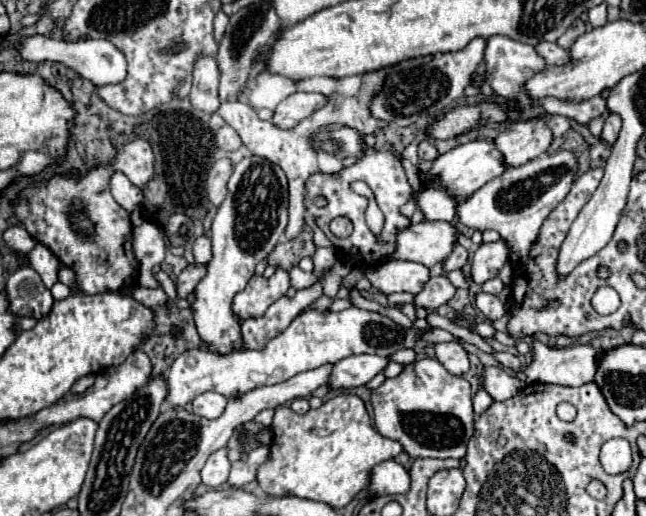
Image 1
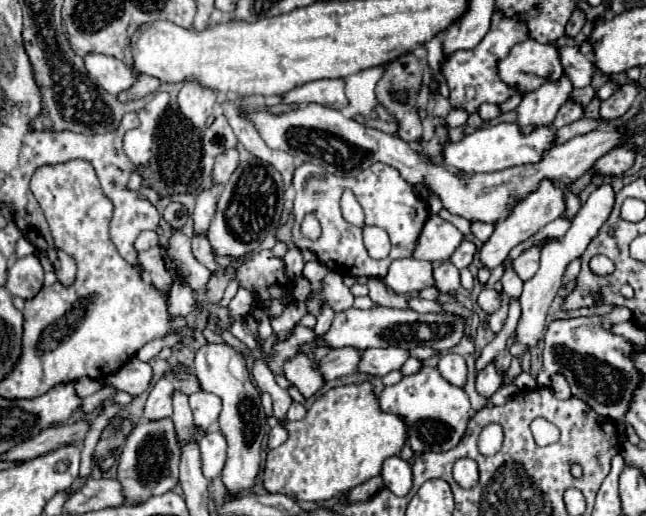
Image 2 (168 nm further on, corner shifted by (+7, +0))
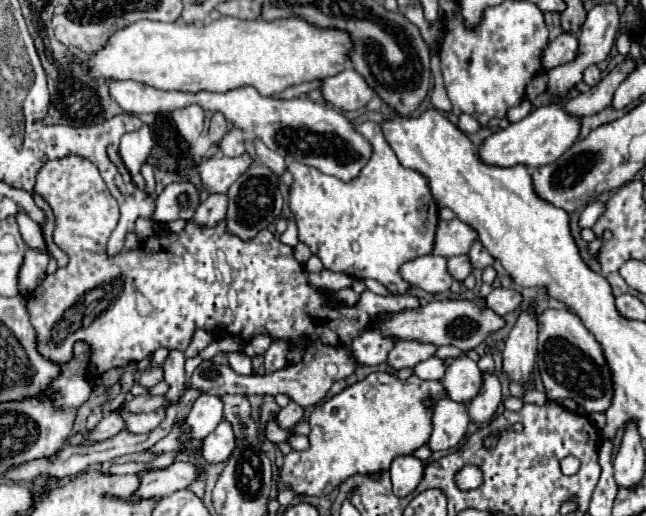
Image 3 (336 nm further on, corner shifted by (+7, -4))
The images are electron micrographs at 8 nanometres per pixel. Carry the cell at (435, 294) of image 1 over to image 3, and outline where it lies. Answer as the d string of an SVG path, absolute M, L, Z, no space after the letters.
M451 256L451 258L447 258L447 270L453 280L463 282L473 268L471 268L467 256Z

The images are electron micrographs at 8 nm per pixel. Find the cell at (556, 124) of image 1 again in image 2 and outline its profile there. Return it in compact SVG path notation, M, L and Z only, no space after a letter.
M567 100L567 102L561 106L561 110L557 112L557 118L555 118L553 126L555 126L555 128L563 128L563 126L567 126L567 124L571 124L571 122L583 118L583 116L585 116L585 108L583 108L581 104L573 102L573 100Z

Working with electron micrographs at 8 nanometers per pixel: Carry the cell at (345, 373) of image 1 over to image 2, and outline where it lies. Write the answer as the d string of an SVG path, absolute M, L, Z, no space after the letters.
M369 348L363 352L359 362L359 372L385 376L391 370L399 370L409 358L409 350L405 348Z

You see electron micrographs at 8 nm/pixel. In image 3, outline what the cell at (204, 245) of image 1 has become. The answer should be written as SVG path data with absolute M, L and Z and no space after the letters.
M243 154L235 160L225 156L215 156L199 164L199 176L209 194L225 194L227 188L239 178L239 172L251 164L249 154Z

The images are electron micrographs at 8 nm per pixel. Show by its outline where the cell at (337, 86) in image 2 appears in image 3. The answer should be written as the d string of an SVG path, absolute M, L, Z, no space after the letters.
M347 68L337 76L323 80L321 94L325 102L329 102L331 106L343 112L359 110L375 96L375 92L367 88L367 82L363 80L363 76L359 76L359 72L355 72L353 68Z

